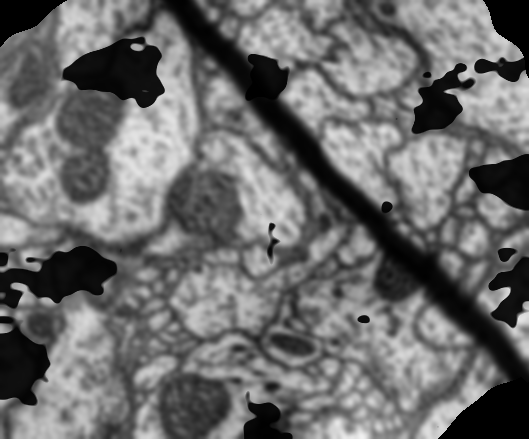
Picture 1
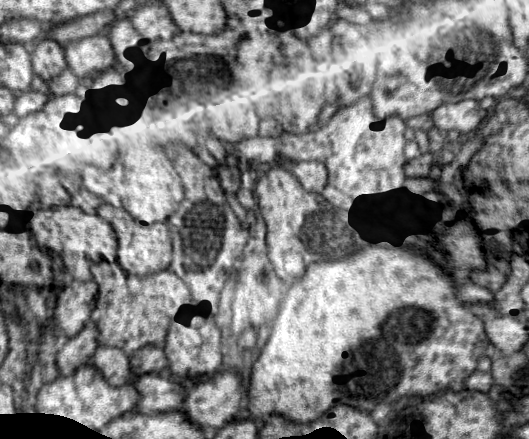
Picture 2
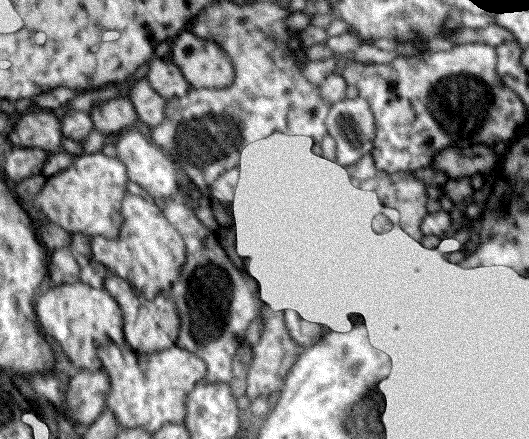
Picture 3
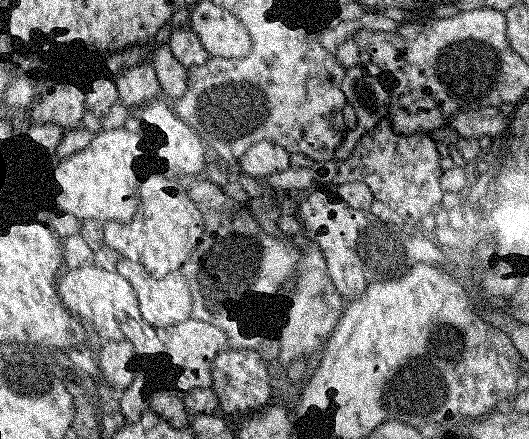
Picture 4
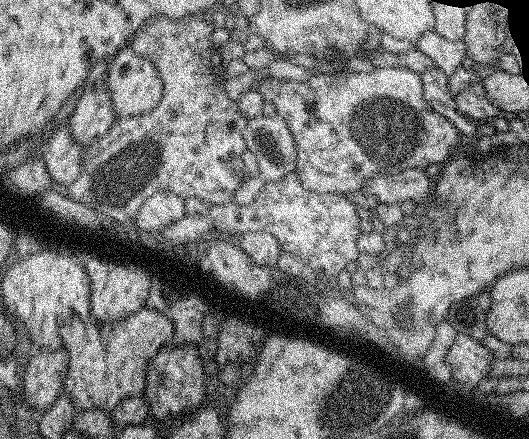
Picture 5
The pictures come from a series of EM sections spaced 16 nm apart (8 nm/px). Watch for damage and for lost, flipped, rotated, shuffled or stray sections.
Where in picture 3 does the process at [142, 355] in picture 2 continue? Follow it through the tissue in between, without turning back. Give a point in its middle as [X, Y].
[170, 437]

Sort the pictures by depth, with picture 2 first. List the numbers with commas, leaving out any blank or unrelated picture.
2, 1, 4, 5, 3

